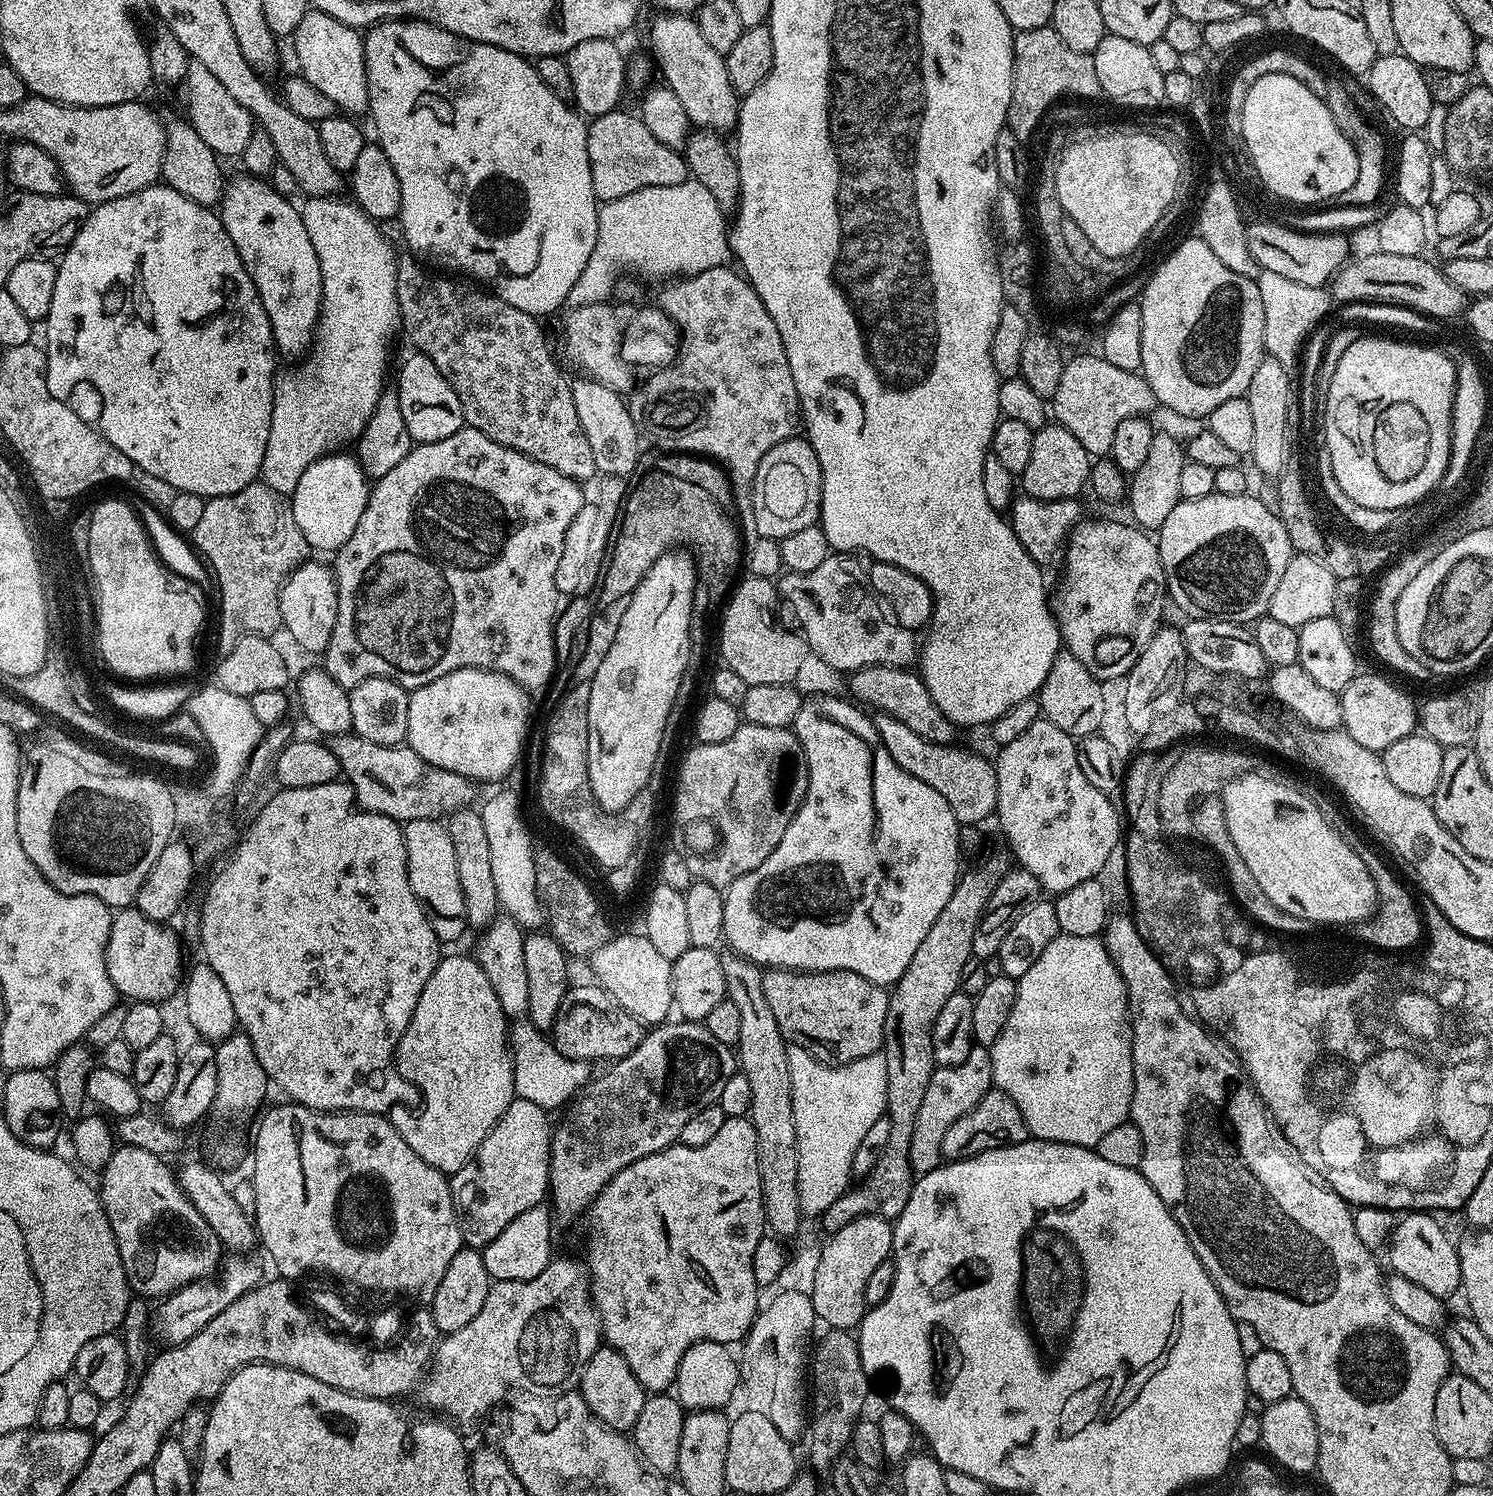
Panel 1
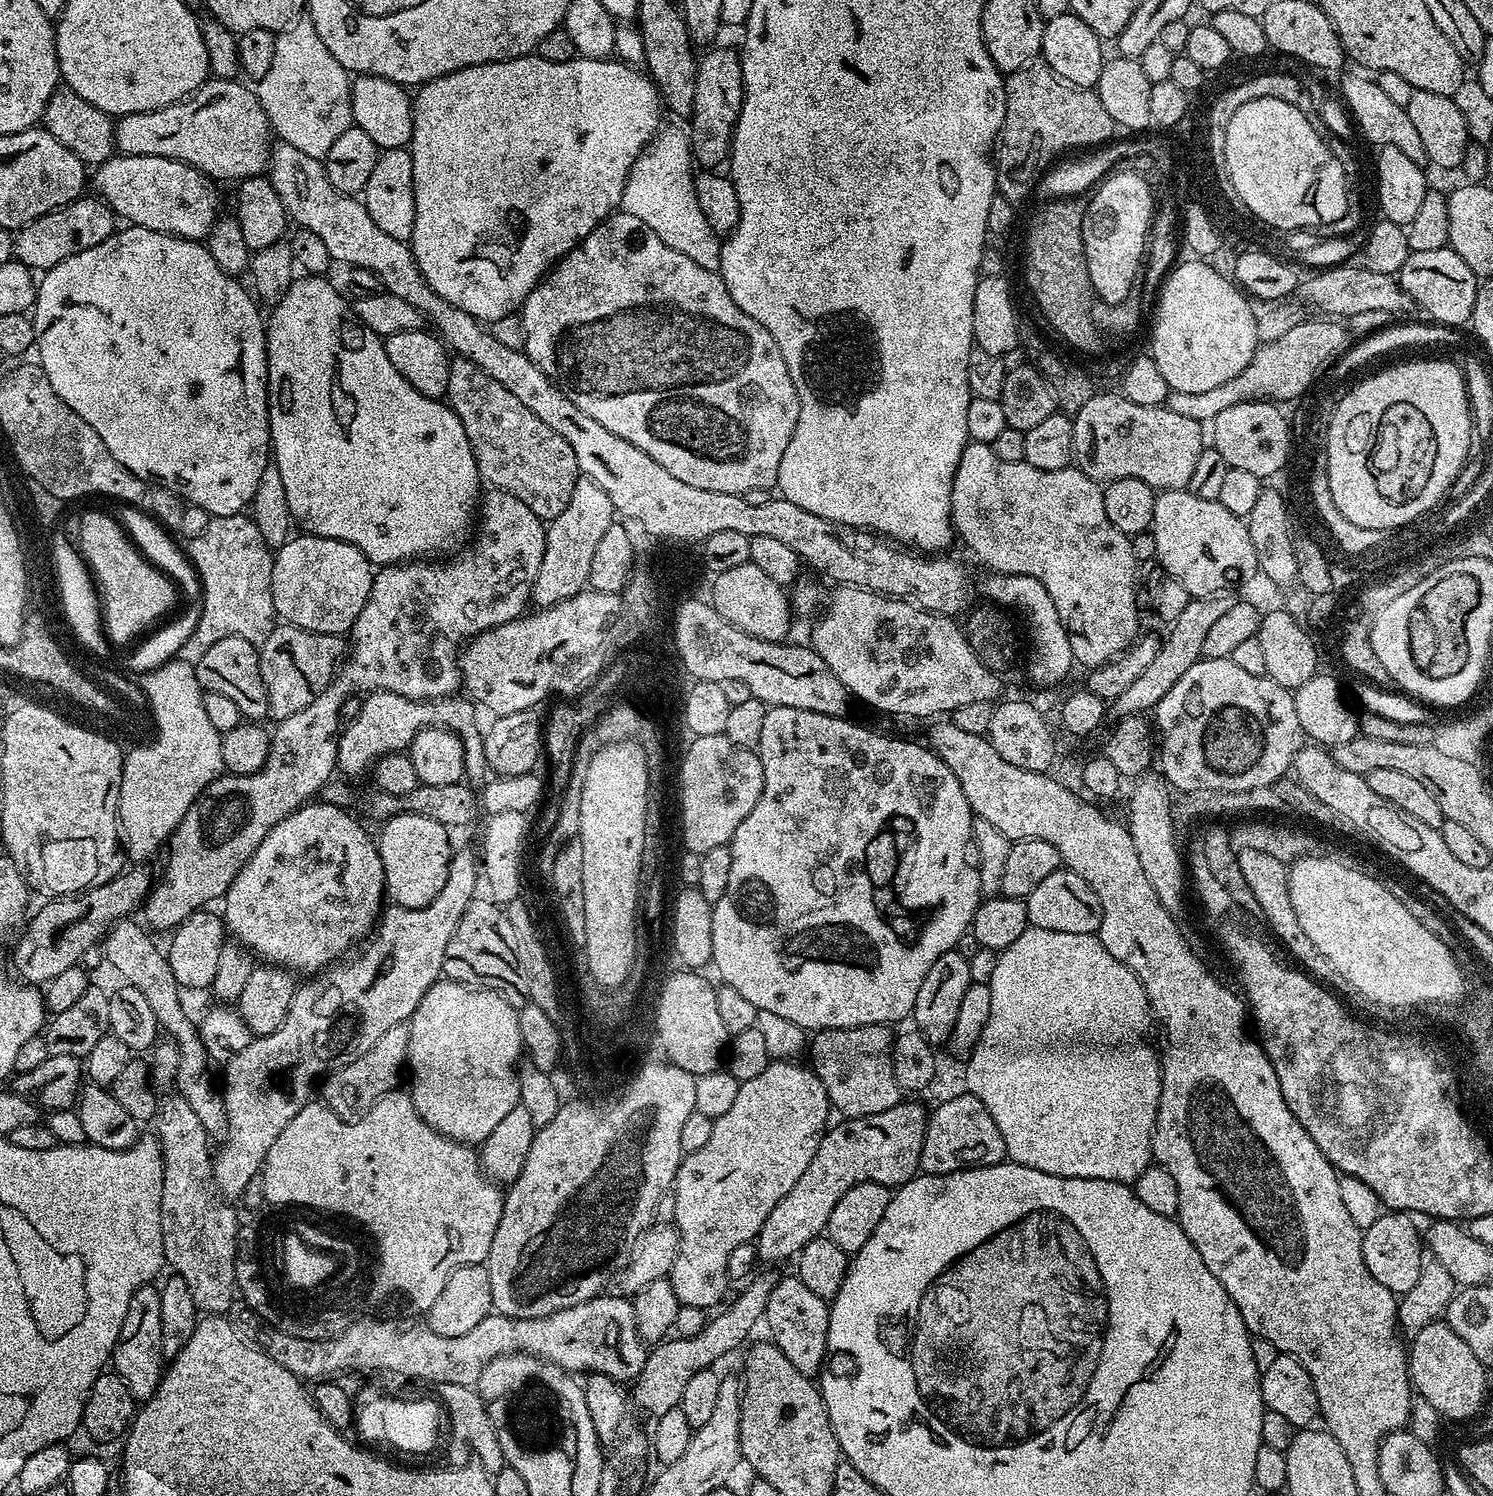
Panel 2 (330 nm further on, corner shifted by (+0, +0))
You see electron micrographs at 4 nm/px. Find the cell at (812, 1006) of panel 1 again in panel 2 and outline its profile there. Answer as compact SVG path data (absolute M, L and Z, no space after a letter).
M882 1024L857 1028L821 1028L811 1037L810 1067L826 1086L829 1105L844 1118L882 1114L890 1106L901 1103L902 1089L894 1078L892 1042L894 1032Z

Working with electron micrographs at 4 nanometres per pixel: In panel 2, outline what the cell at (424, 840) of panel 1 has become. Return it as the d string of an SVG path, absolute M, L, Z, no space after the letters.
M403 812L383 821L381 828L384 829L378 835L378 847L387 899L397 908L430 906L430 902L442 894L450 870L454 843L448 837L451 836L449 829L434 822L434 818L413 812Z

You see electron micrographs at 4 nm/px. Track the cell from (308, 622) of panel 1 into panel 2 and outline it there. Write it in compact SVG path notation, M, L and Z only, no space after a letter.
M293 535L284 545L275 549L272 562L272 597L277 617L283 623L293 624L302 630L343 637L351 633L358 614L362 614L362 606L366 606L366 598L370 598L373 575L372 561L365 558L362 550L354 545L325 536Z

